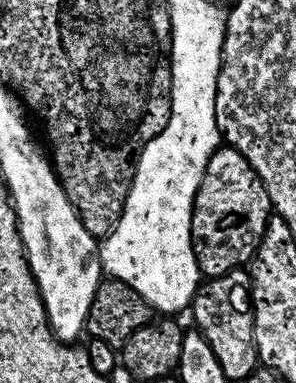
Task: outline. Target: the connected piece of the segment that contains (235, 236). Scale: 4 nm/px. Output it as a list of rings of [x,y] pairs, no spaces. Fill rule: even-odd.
[[[218,148],[206,163],[206,171],[192,204],[192,250],[203,272],[208,275],[227,273],[230,269],[248,263],[244,261],[250,260],[252,256],[257,256],[260,241],[269,228],[268,213],[272,212],[272,200],[269,199],[266,187],[254,167],[250,167],[248,160],[236,149]]]

